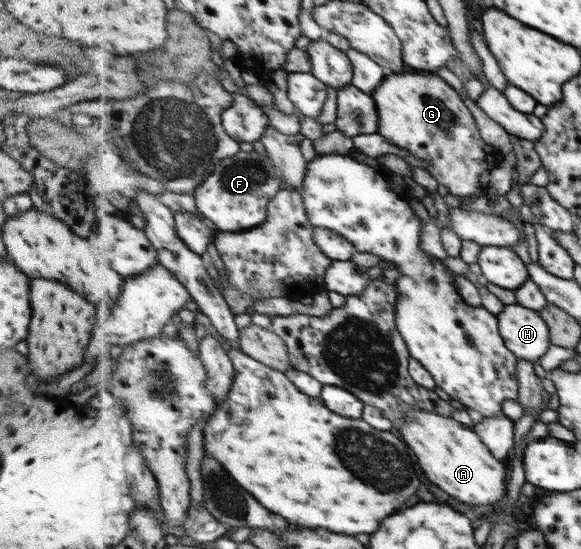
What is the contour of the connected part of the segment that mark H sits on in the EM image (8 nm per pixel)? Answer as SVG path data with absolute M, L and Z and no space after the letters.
M509 304L498 318L505 344L518 358L538 363L549 352L553 344L550 327L539 311Z

